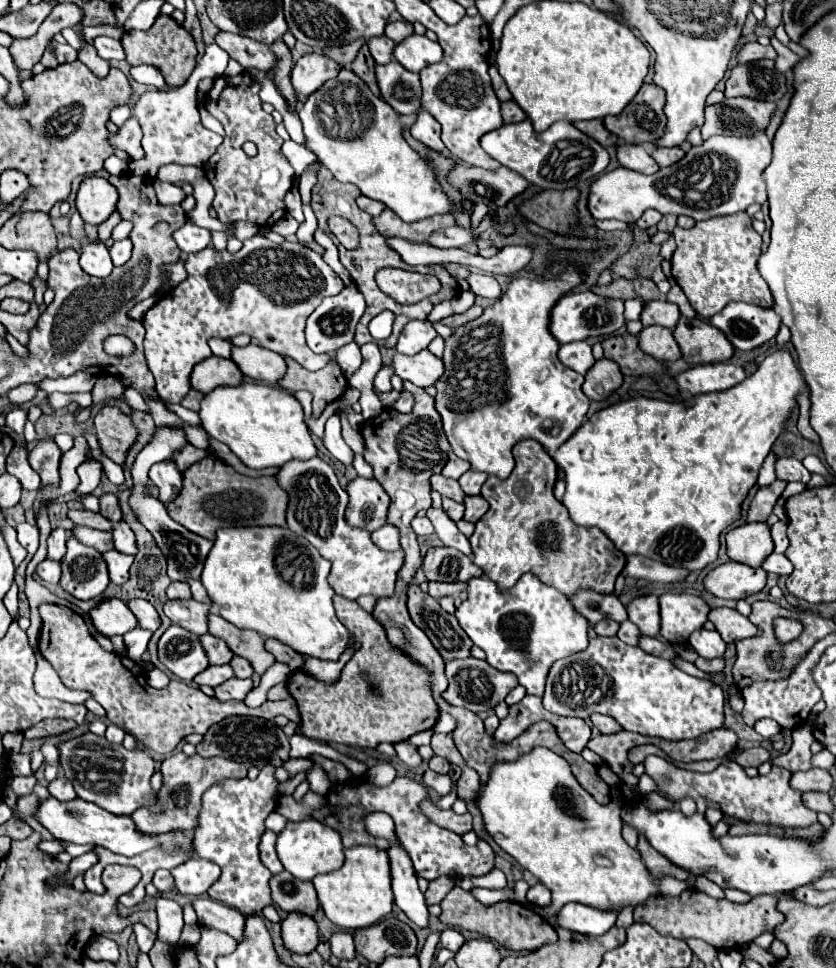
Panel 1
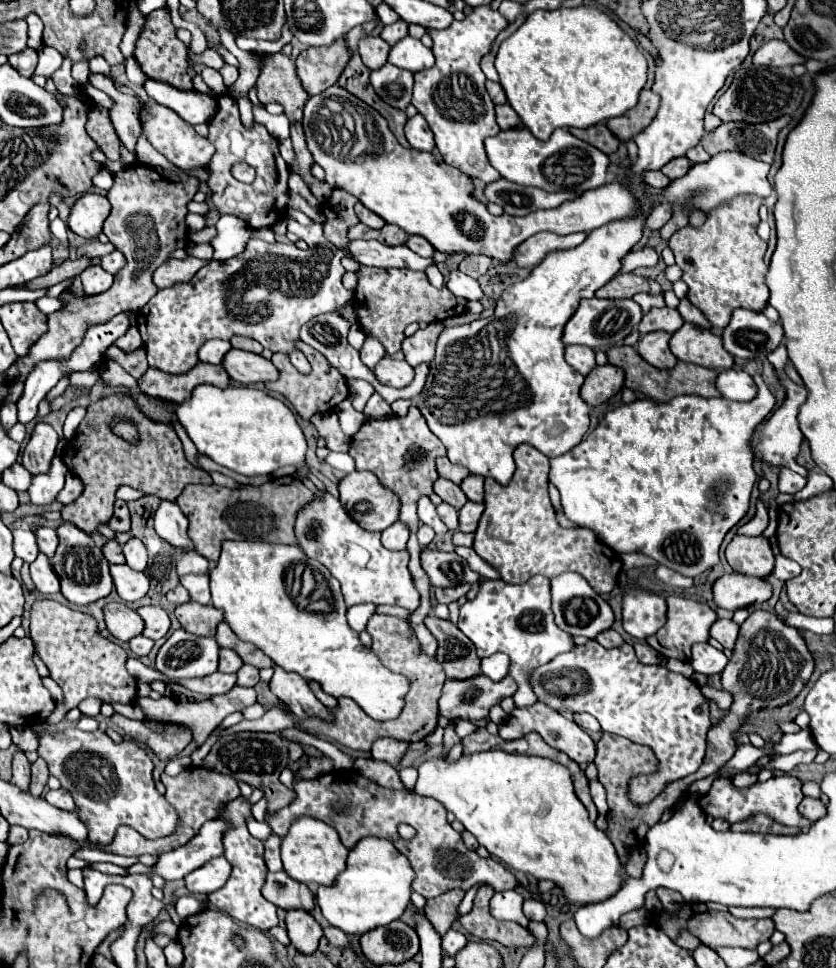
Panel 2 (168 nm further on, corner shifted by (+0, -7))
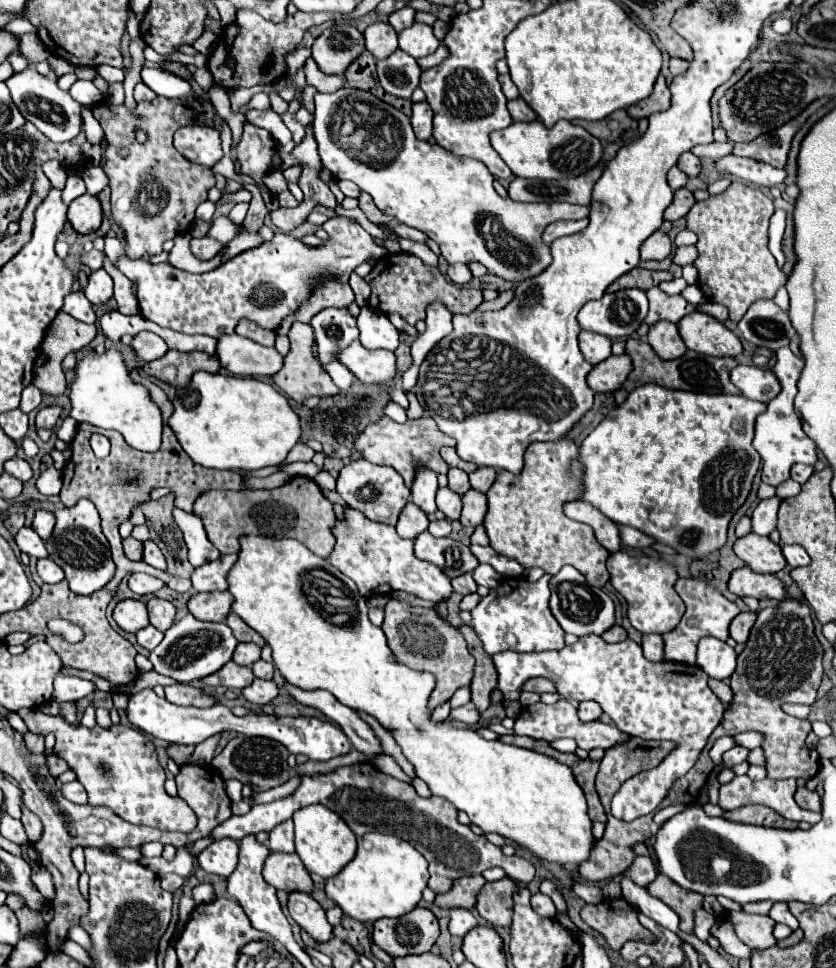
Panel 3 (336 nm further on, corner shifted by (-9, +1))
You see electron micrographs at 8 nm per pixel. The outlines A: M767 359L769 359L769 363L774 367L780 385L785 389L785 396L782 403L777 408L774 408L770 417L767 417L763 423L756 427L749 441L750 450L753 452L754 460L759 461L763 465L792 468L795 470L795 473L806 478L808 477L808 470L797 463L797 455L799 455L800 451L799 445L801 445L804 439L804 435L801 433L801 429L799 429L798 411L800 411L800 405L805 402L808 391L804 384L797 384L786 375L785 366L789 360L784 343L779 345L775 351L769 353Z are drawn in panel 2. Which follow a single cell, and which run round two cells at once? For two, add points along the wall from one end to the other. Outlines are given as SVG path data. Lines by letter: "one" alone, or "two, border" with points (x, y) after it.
A: one

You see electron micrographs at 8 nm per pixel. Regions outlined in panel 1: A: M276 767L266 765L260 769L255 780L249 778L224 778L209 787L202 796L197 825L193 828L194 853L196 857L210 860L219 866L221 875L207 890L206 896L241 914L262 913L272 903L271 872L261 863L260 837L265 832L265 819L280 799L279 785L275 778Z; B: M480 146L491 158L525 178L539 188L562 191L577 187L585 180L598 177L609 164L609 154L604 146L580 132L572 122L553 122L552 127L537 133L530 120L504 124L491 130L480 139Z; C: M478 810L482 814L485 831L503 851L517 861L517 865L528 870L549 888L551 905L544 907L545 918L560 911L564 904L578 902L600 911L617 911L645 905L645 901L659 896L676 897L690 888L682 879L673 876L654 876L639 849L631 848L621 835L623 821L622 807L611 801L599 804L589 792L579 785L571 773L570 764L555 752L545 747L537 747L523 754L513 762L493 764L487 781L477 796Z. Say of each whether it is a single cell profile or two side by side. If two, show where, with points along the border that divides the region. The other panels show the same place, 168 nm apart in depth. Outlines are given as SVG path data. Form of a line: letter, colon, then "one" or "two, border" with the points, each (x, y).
A: one
B: one
C: one

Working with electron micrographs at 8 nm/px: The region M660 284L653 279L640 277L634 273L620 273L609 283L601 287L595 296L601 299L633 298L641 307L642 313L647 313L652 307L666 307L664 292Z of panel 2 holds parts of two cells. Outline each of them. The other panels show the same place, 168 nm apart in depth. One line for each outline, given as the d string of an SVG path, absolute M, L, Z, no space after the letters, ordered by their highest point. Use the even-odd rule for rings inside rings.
M620 273L601 287L595 296L601 299L633 298L637 293L657 294L662 292L660 284L653 279L640 277L634 273Z
M664 292L657 294L637 293L633 297L634 301L641 307L642 313L647 313L652 307L662 308L666 307Z

